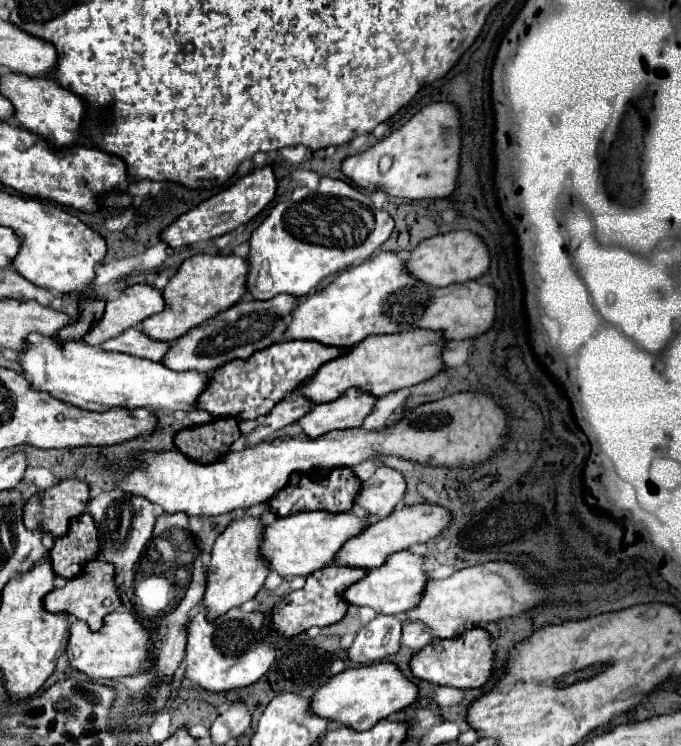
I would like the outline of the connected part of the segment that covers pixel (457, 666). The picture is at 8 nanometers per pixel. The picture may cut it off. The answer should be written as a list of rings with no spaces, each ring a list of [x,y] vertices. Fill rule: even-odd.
[[[472,628],[456,638],[430,642],[426,648],[422,648],[412,656],[410,666],[416,678],[434,682],[438,686],[482,688],[494,672],[494,662],[496,662],[496,650],[492,646],[492,636],[482,628]]]

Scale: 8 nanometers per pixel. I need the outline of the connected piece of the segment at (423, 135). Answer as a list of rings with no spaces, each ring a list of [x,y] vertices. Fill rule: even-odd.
[[[434,102],[422,108],[410,122],[370,150],[350,156],[342,162],[342,172],[360,188],[382,190],[390,196],[406,200],[446,198],[458,188],[462,156],[462,112],[452,102]],[[382,156],[392,158],[386,174],[380,174],[378,162]]]

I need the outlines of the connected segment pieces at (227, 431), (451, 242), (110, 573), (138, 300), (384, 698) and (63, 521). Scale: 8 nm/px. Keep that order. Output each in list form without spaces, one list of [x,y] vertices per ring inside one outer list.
[[[214,418],[208,424],[184,428],[176,434],[176,448],[196,460],[196,462],[214,462],[230,452],[234,440],[242,436],[238,420],[234,418]]]
[[[456,230],[456,232],[440,234],[420,242],[410,252],[406,266],[416,278],[420,278],[422,282],[428,282],[428,286],[434,286],[434,288],[462,284],[468,280],[478,280],[490,270],[490,248],[482,236],[470,230]]]
[[[94,560],[92,564],[88,564],[84,568],[84,574],[80,574],[78,578],[68,580],[68,584],[64,588],[56,588],[46,596],[46,610],[50,612],[68,612],[74,614],[78,620],[84,620],[90,630],[100,630],[104,626],[104,618],[118,610],[122,606],[122,598],[118,594],[118,586],[114,582],[114,566],[110,562],[104,560]]]
[[[134,284],[128,286],[116,300],[106,302],[106,312],[102,320],[86,334],[84,342],[98,346],[106,340],[112,340],[126,332],[128,328],[134,328],[142,324],[148,316],[164,310],[164,298],[162,290],[148,284]]]
[[[378,662],[358,666],[332,676],[314,696],[312,712],[338,724],[348,724],[354,730],[368,730],[390,714],[404,710],[418,700],[418,686],[410,682],[394,662]]]
[[[62,480],[50,490],[44,490],[40,498],[28,500],[28,506],[24,506],[24,524],[28,528],[36,528],[38,524],[44,526],[44,532],[52,532],[54,536],[62,536],[70,528],[70,520],[84,514],[86,506],[90,502],[90,486],[82,480]]]

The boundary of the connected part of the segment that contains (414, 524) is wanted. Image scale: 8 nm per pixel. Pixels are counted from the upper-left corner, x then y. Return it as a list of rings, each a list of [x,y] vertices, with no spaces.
[[[418,504],[418,506],[402,506],[396,508],[390,516],[386,516],[384,520],[370,524],[368,530],[364,530],[364,534],[360,534],[360,538],[352,538],[352,542],[348,542],[348,546],[344,546],[344,550],[340,550],[336,562],[344,564],[344,566],[360,566],[360,568],[380,568],[390,554],[400,552],[400,550],[408,550],[414,544],[426,544],[428,540],[434,540],[436,536],[442,534],[442,530],[446,530],[452,522],[452,512],[444,506],[436,506],[436,504]]]

